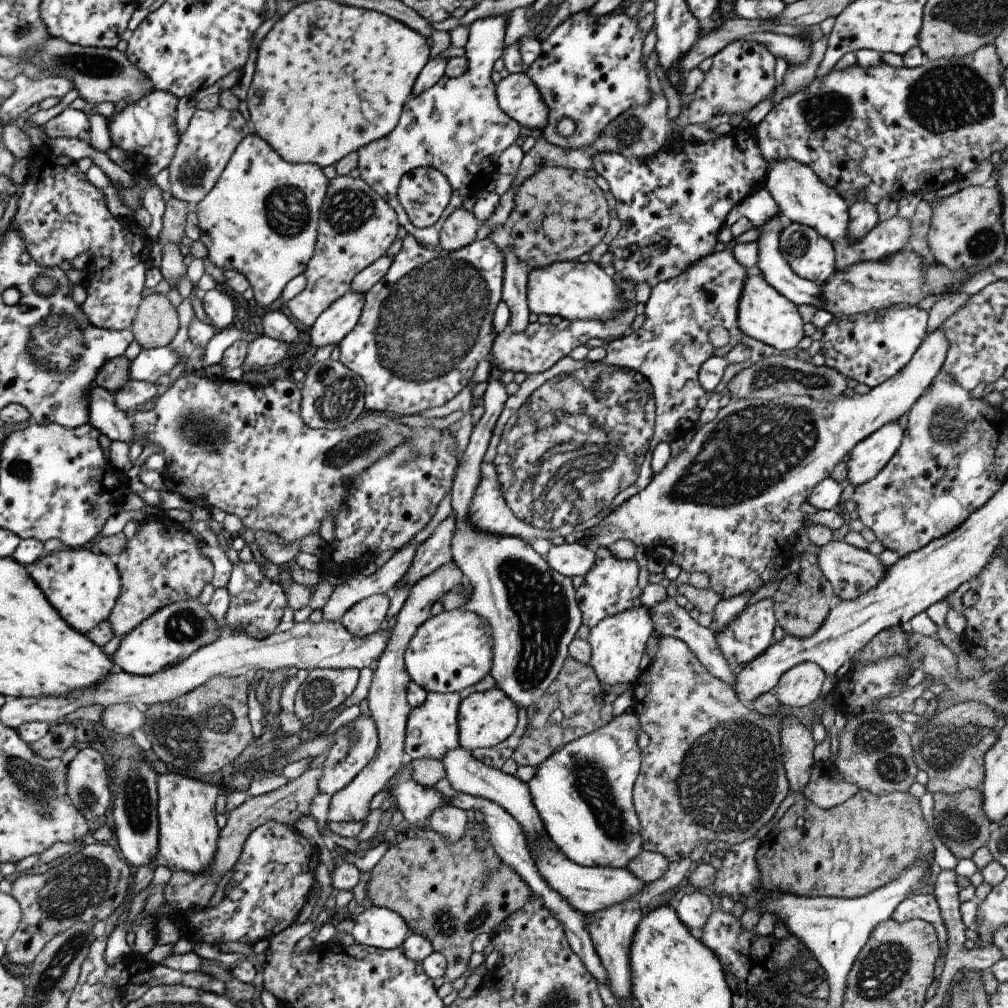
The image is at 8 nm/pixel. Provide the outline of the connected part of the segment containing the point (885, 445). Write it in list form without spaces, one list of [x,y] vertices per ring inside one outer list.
[[[894,420],[860,442],[851,451],[850,460],[846,462],[849,484],[860,486],[879,474],[898,451],[904,432],[898,420]]]

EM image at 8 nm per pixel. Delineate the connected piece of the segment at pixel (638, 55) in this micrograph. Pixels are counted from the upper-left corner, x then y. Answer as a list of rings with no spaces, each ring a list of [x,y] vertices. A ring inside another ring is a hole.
[[[582,10],[556,26],[552,34],[541,41],[542,54],[525,72],[550,108],[548,122],[541,130],[542,137],[566,150],[590,146],[624,110],[646,106],[652,100],[653,90],[649,73],[652,66],[642,62],[646,36],[638,28],[636,17],[630,18],[625,12],[592,16],[588,10]],[[564,117],[576,124],[572,136],[558,134],[557,123]]]

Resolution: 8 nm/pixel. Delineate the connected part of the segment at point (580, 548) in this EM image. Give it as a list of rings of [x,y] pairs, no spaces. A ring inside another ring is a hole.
[[[577,542],[551,545],[545,560],[552,570],[572,579],[574,576],[586,576],[588,572],[592,572],[592,566],[596,566],[594,549]]]

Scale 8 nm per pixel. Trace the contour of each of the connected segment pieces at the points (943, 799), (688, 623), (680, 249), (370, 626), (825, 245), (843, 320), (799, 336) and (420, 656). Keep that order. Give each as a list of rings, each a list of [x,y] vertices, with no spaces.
[[[967,789],[960,794],[934,793],[934,828],[938,840],[948,848],[957,861],[972,859],[981,847],[987,847],[993,825],[982,808],[981,789]]]
[[[667,596],[664,600],[662,599],[661,603],[658,602],[656,606],[654,605],[649,610],[650,618],[654,622],[654,633],[656,637],[680,638],[681,642],[688,644],[688,649],[693,654],[696,654],[700,663],[712,676],[718,678],[718,680],[722,680],[722,682],[726,682],[726,684],[730,684],[734,688],[734,684],[736,684],[736,674],[732,672],[734,667],[728,664],[729,660],[722,654],[722,650],[720,650],[720,646],[718,646],[718,642],[716,642],[714,633],[710,628],[700,626],[684,607],[678,606],[677,600],[674,597]]]
[[[734,127],[730,134],[720,136],[716,138],[716,140],[708,140],[708,142],[692,144],[682,139],[678,142],[666,144],[656,156],[652,156],[652,159],[650,156],[646,159],[626,158],[626,156],[618,154],[618,152],[598,152],[598,154],[594,154],[593,169],[596,170],[599,176],[606,179],[606,182],[610,185],[610,191],[616,199],[616,209],[613,214],[623,223],[620,232],[618,232],[616,238],[614,238],[609,245],[609,252],[614,256],[610,270],[611,275],[615,277],[616,274],[618,274],[620,278],[632,282],[632,286],[636,286],[636,284],[648,284],[648,286],[652,288],[656,286],[658,282],[668,281],[670,278],[680,276],[688,266],[713,254],[718,242],[718,234],[720,230],[726,226],[728,214],[738,206],[738,204],[746,200],[748,196],[751,196],[755,191],[764,186],[767,168],[766,162],[764,162],[764,159],[760,156],[760,150],[758,150],[755,132],[753,130],[740,130],[739,127]]]
[[[386,593],[364,598],[356,606],[352,606],[339,622],[354,636],[364,637],[374,634],[381,628],[386,618],[390,599],[391,596]]]
[[[791,223],[780,234],[779,248],[799,278],[823,285],[836,272],[832,244],[808,226]]]
[[[893,305],[853,317],[835,316],[826,326],[821,339],[825,366],[838,370],[849,379],[857,380],[870,389],[888,381],[904,369],[927,336],[928,312],[916,305]]]
[[[757,269],[749,270],[748,280],[744,282],[744,294],[740,296],[738,308],[740,330],[771,348],[785,351],[797,348],[798,343],[805,337],[804,325],[798,306],[779,294]]]
[[[455,609],[432,616],[418,626],[406,648],[404,661],[411,681],[427,693],[460,693],[484,679],[493,666],[494,642],[487,621],[476,612]]]

